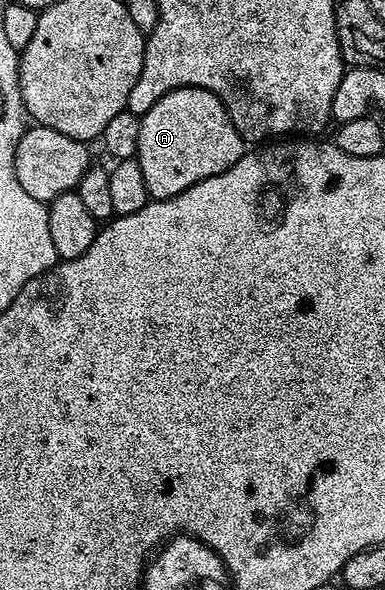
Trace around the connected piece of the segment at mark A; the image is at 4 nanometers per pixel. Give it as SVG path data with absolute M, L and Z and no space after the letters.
M185 87L166 93L147 113L139 117L139 152L137 160L141 167L141 175L145 175L147 196L152 201L164 201L189 187L193 183L201 183L201 179L209 179L213 175L221 175L245 152L243 134L237 131L229 111L223 106L223 101L204 89Z

